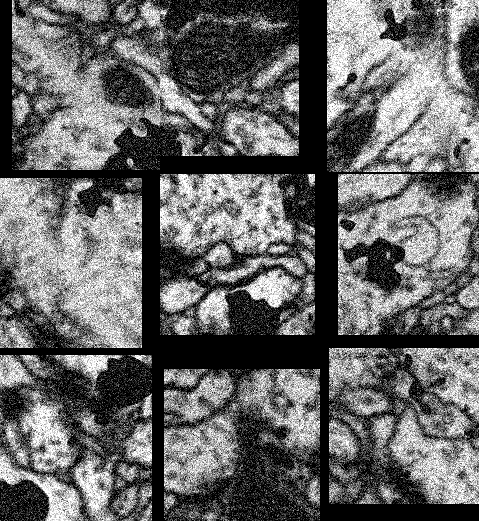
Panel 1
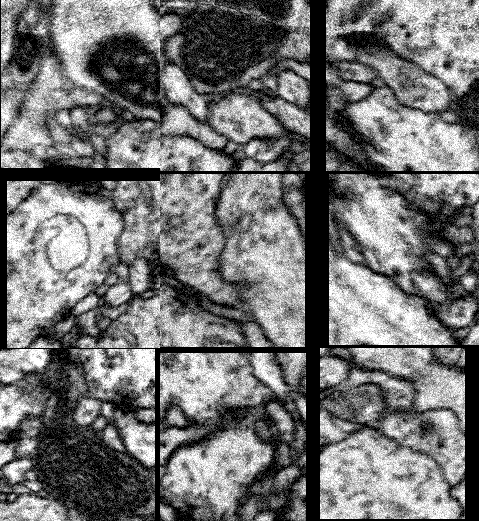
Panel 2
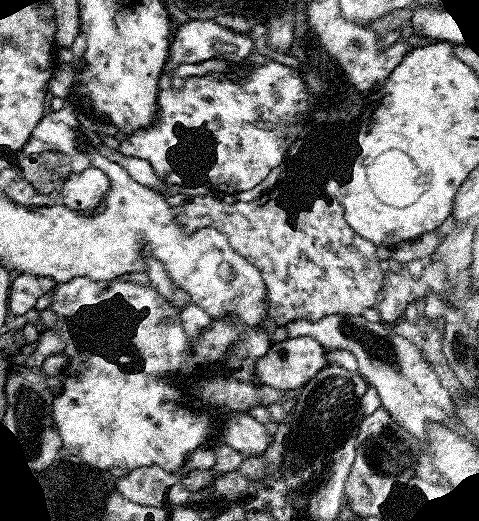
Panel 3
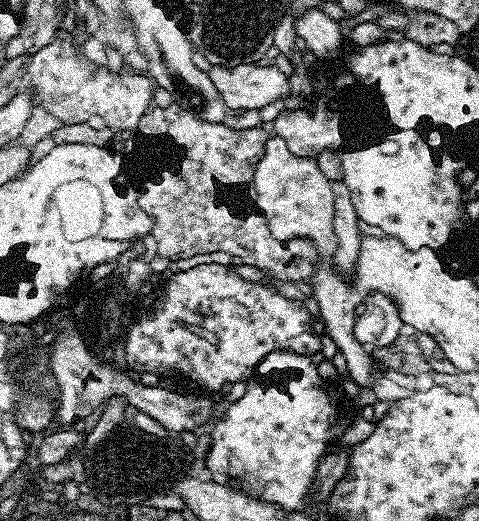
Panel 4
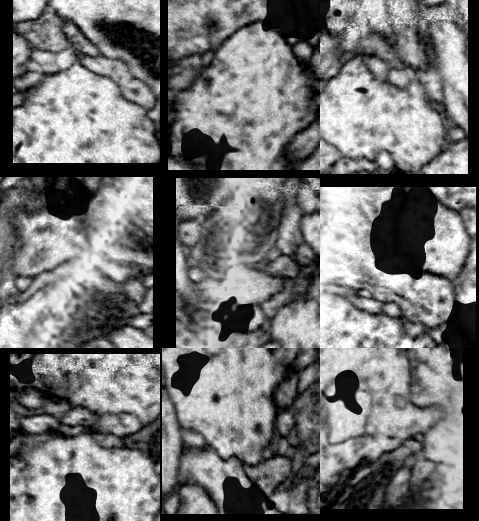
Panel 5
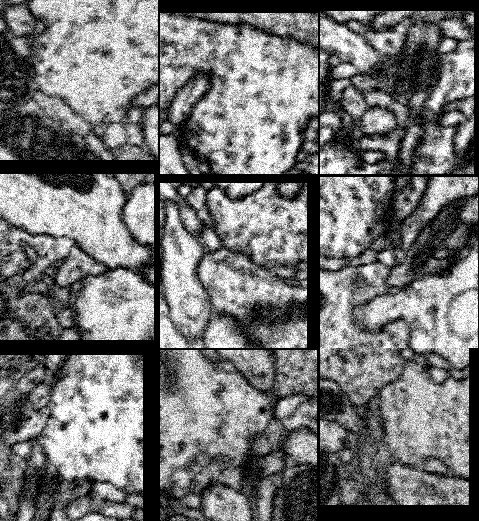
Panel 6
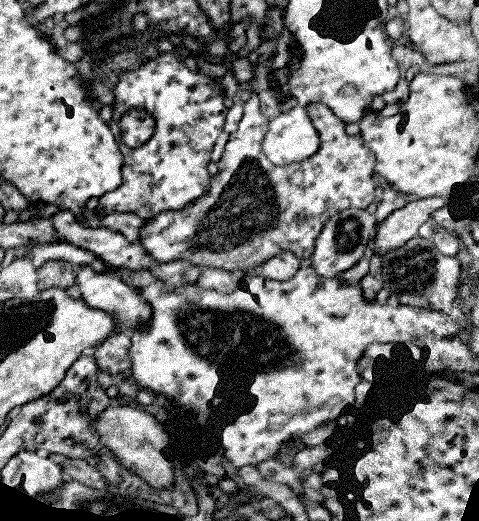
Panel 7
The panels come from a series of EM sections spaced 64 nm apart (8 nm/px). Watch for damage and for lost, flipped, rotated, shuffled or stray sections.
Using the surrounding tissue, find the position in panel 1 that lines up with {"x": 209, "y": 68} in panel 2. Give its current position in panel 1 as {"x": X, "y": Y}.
{"x": 198, "y": 79}

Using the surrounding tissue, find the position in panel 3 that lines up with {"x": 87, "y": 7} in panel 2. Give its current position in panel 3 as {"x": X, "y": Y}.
{"x": 431, "y": 408}

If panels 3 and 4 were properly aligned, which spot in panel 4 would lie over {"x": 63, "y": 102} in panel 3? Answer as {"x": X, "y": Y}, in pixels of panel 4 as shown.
{"x": 359, "y": 413}

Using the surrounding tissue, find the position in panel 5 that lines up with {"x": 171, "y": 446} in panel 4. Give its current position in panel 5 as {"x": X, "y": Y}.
{"x": 118, "y": 299}

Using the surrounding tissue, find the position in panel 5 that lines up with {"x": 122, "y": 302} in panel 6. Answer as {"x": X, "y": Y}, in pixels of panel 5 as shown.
{"x": 230, "y": 426}

